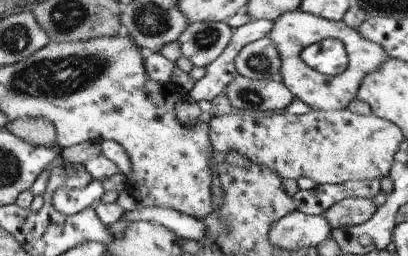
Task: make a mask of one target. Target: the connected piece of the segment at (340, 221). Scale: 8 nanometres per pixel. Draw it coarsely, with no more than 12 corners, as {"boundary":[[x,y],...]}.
{"boundary":[[348,197],[322,215],[334,230],[362,224],[372,199]]}

